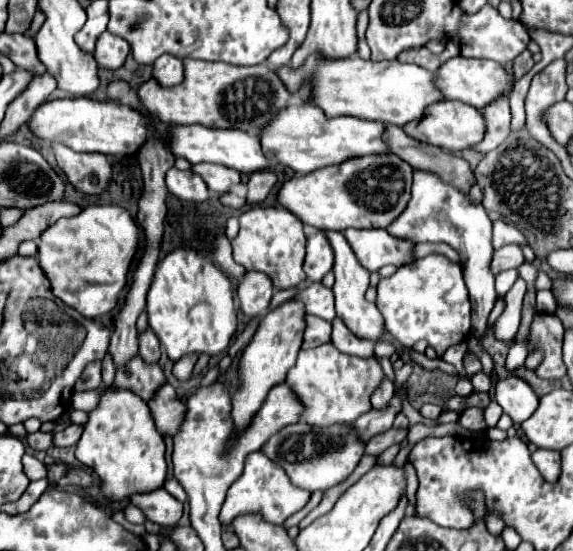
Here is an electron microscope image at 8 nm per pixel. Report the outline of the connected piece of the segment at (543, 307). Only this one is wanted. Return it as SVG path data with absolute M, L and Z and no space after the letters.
M537 291L537 311L555 313L555 299L553 299L551 291Z

